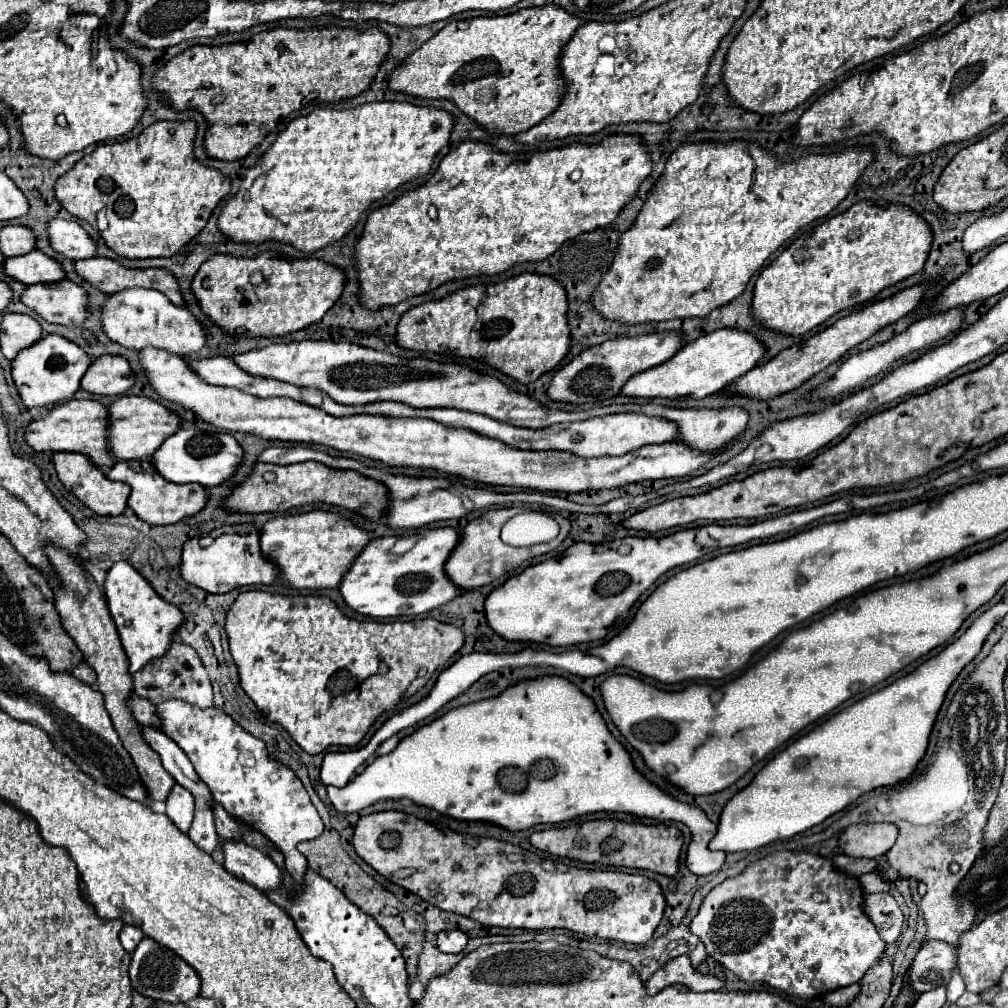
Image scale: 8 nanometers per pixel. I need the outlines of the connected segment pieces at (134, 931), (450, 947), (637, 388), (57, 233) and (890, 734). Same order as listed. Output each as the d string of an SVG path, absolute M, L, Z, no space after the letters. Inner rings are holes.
M125 925L125 927L121 929L121 933L119 933L121 945L123 945L123 949L125 949L127 953L133 953L135 947L139 945L139 941L141 941L143 937L145 937L143 931L141 931L139 927L133 927L133 925Z
M441 931L437 935L437 947L443 953L457 955L467 947L467 941L469 941L469 937L465 933L459 933L459 931Z
M719 329L709 335L703 335L675 353L675 357L667 359L663 365L651 367L647 371L641 371L639 375L631 377L619 395L625 397L641 397L641 399L679 399L679 397L693 397L703 399L707 395L723 391L731 381L747 373L757 365L757 361L763 357L765 347L763 343L745 331L737 329Z
M51 219L47 221L47 233L49 245L69 259L87 259L97 255L95 241L85 233L85 229L77 221Z
M983 613L979 619L977 619L977 623L973 621L971 623L971 627L957 639L957 641L953 641L951 645L947 645L939 655L935 655L935 657L931 657L931 659L927 659L925 663L921 663L913 673L909 673L909 675L905 675L905 677L901 677L901 679L897 679L897 681L893 681L891 685L887 685L885 689L881 689L881 691L875 691L875 693L871 693L871 695L867 695L867 697L863 697L861 701L857 701L857 703L853 703L851 707L845 707L843 711L839 711L839 713L835 713L833 717L829 717L827 721L823 721L821 725L817 725L815 729L811 729L807 735L803 735L803 737L799 737L797 741L793 741L789 747L785 747L781 753L777 753L755 777L753 777L753 781L745 787L745 789L741 789L733 799L729 799L727 801L727 805L723 807L723 811L721 811L721 817L719 817L719 825L717 825L717 835L711 839L711 843L709 843L709 847L711 849L721 849L721 851L751 851L751 849L757 849L757 847L763 847L763 845L767 845L767 843L773 843L773 841L777 841L777 839L787 839L787 837L793 837L793 835L797 835L797 833L803 833L803 831L807 831L807 829L811 829L813 825L819 825L821 821L825 821L829 815L833 815L833 813L837 813L837 811L841 811L841 809L845 809L849 803L853 803L857 797L861 797L863 793L867 793L867 791L873 791L873 789L877 789L877 787L885 787L885 785L895 785L897 781L903 781L905 777L909 777L913 771L915 771L915 767L917 767L917 763L921 761L921 757L925 755L925 751L927 751L927 745L929 745L929 733L931 733L931 729L933 729L933 723L935 723L935 717L937 717L937 711L939 711L939 707L941 707L941 703L943 703L943 699L945 699L945 693L947 693L947 689L951 687L951 683L955 681L955 677L961 673L961 669L981 651L981 645L973 645L973 641L981 641L981 639L985 639L987 637L987 633L985 631L991 631L991 629L981 629L981 625L979 625L979 621L983 621L985 623L985 619L989 621L989 613Z

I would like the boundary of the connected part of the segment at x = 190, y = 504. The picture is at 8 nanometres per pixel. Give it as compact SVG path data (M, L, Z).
M117 461L107 477L111 481L123 481L131 487L131 495L127 505L133 509L133 513L147 521L149 525L171 525L185 517L191 517L199 513L207 503L207 493L201 485L171 485L171 481L163 481L159 473L155 473L155 467L149 461Z

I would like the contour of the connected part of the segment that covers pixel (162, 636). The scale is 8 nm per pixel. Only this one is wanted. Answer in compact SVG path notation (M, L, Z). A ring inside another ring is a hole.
M119 561L109 569L103 589L105 589L107 605L109 605L111 617L117 625L123 649L131 663L129 673L133 675L147 661L161 657L169 649L171 635L183 621L183 613L179 613L179 609L175 605L163 601L155 593L155 589L151 589L151 585L131 565L127 565L127 561Z

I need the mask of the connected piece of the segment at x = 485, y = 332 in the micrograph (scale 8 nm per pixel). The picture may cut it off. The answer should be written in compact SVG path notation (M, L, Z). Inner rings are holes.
M523 273L507 281L501 281L493 287L487 287L485 293L481 287L467 287L463 291L451 293L447 299L429 301L429 303L409 309L399 319L395 343L409 351L441 353L443 349L463 359L481 357L493 369L527 385L527 383L537 381L543 373L555 369L569 351L571 335L567 329L567 297L565 297L563 287L551 281L551 277L543 277L535 273Z

